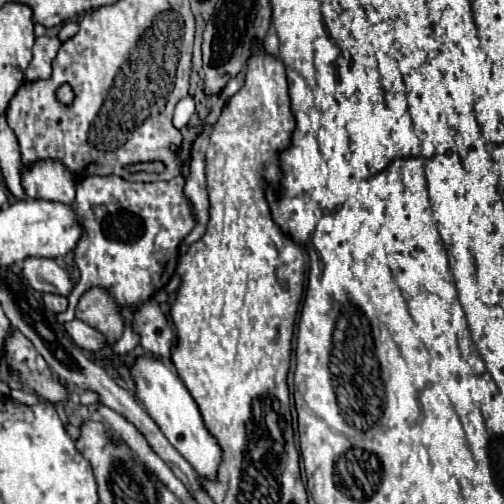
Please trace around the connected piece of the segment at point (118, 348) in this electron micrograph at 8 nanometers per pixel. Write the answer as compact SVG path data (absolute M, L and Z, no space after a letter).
M127 322L127 326L125 326L125 332L123 332L121 340L113 346L113 352L115 352L117 356L123 356L123 354L131 352L135 346L139 346L139 334L137 334L137 330L133 328L133 324L131 324L131 322Z

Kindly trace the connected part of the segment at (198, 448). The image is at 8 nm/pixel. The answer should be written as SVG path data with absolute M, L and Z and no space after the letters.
M137 358L135 364L131 366L131 374L137 384L139 400L147 408L149 416L157 422L157 426L161 428L165 438L197 470L199 476L203 476L205 480L215 480L223 450L221 450L217 438L213 438L213 434L209 434L209 430L201 418L199 406L193 402L193 396L189 394L189 390L181 382L181 378L175 376L169 368L165 368L163 362L153 360L153 358Z

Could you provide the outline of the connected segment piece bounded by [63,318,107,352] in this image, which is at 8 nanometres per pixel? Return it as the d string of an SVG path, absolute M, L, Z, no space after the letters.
M77 318L63 324L63 328L79 348L85 348L85 350L91 350L91 352L101 352L101 350L107 348L105 336L99 330L93 330L89 324L85 324Z

